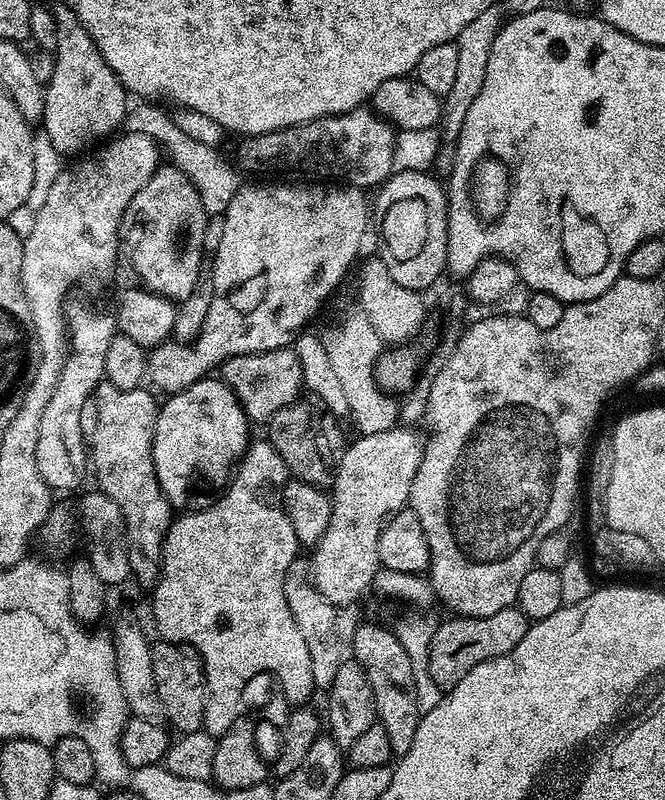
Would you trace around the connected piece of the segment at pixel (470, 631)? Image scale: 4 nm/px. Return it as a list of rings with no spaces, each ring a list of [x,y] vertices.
[[[518,606],[503,608],[498,610],[498,614],[489,616],[456,616],[448,619],[452,620],[435,625],[428,655],[428,673],[441,690],[458,686],[458,682],[462,682],[462,678],[466,678],[474,666],[482,666],[482,662],[510,654],[510,650],[514,650],[514,646],[526,638],[530,627],[527,614]]]

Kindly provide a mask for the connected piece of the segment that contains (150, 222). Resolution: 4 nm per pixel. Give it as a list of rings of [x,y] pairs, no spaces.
[[[173,166],[157,168],[142,190],[130,198],[130,206],[126,206],[120,219],[118,252],[149,292],[157,292],[173,302],[190,298],[200,273],[202,244],[199,239],[188,244],[186,237],[172,236],[172,220],[196,220],[202,213],[202,201],[190,178]]]

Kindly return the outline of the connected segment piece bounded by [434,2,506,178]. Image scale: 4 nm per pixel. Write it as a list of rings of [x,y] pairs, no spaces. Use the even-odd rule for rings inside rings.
[[[494,2],[490,7],[487,7],[486,10],[478,14],[477,18],[474,18],[457,36],[457,75],[454,77],[453,89],[451,89],[450,94],[444,98],[442,104],[440,131],[443,142],[437,153],[437,161],[440,161],[440,163],[437,163],[434,168],[435,173],[439,177],[446,178],[451,175],[454,158],[456,157],[455,142],[461,136],[462,125],[464,125],[466,113],[470,110],[470,105],[472,105],[474,98],[476,98],[480,90],[482,90],[493,38],[499,32],[505,16],[505,7],[501,3]]]

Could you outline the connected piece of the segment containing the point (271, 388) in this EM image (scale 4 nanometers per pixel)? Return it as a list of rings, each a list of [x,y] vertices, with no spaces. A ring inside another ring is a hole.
[[[291,347],[230,358],[222,366],[222,379],[224,383],[230,386],[230,390],[234,390],[238,402],[244,408],[244,413],[248,416],[249,421],[252,422],[256,422],[256,420],[268,422],[276,411],[297,403],[302,396],[300,392],[302,393],[302,389],[305,387],[302,366],[299,364],[296,353],[293,352]]]

